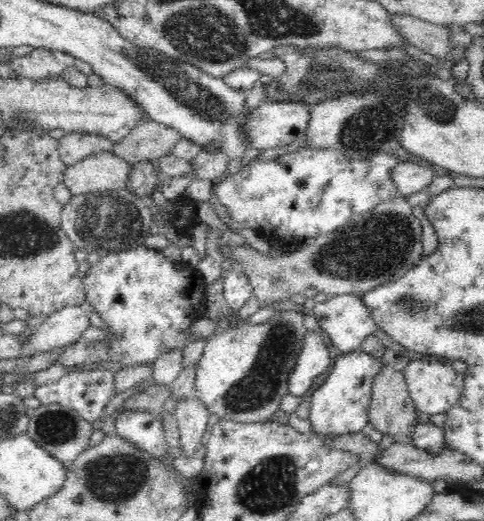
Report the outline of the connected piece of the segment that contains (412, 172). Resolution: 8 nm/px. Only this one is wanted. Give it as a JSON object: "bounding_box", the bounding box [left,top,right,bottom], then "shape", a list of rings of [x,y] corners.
{"bounding_box":[393,160,437,197],"shape":[[[407,160],[399,162],[399,166],[394,170],[393,178],[397,183],[399,194],[406,197],[429,188],[431,182],[437,178],[437,174],[427,165],[421,166]]]}

